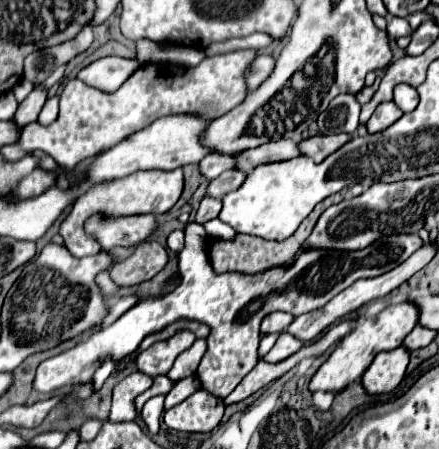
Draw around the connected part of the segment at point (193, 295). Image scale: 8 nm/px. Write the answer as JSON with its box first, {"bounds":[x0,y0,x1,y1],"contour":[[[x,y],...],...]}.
{"bounds":[33,222,423,398],"contour":[[[197,222],[187,224],[185,246],[179,252],[181,284],[165,296],[147,298],[139,302],[137,306],[133,306],[133,310],[127,310],[127,314],[123,314],[107,330],[99,330],[89,338],[81,340],[77,346],[43,360],[37,366],[33,390],[51,392],[61,386],[87,384],[93,378],[97,366],[107,356],[113,356],[119,362],[123,356],[133,352],[147,334],[163,330],[177,318],[189,318],[199,320],[211,328],[211,334],[207,338],[207,352],[197,368],[201,386],[207,392],[225,398],[227,392],[231,392],[259,360],[259,324],[263,316],[275,310],[285,310],[293,316],[317,310],[355,280],[381,276],[393,270],[423,244],[423,240],[417,234],[391,234],[383,236],[383,240],[375,240],[371,248],[355,252],[319,252],[319,248],[311,248],[311,252],[301,252],[295,264],[291,264],[291,268],[275,266],[257,274],[215,274],[207,260],[207,248],[203,240],[205,228]]]}

